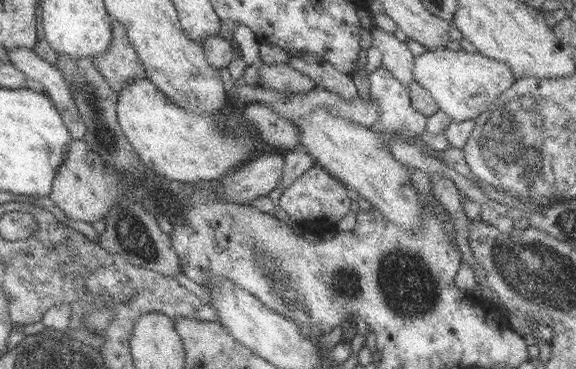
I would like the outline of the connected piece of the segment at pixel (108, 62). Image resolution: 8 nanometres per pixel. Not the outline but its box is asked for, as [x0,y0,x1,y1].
[94,20,147,92]

